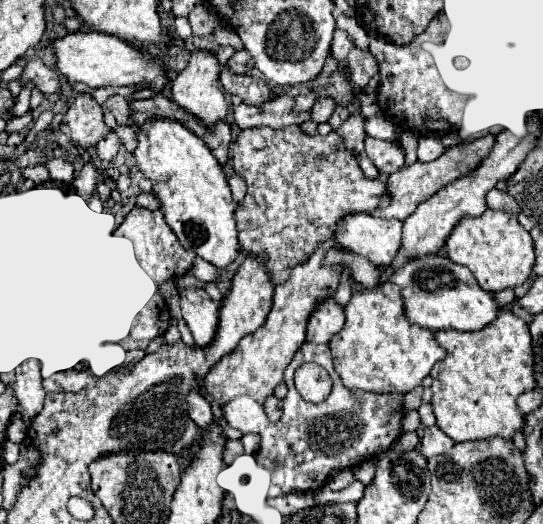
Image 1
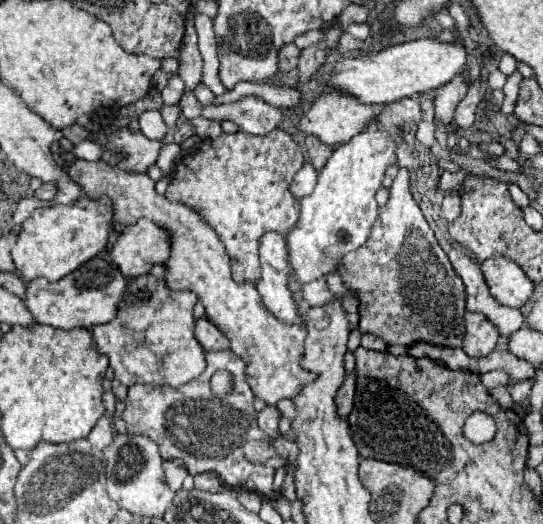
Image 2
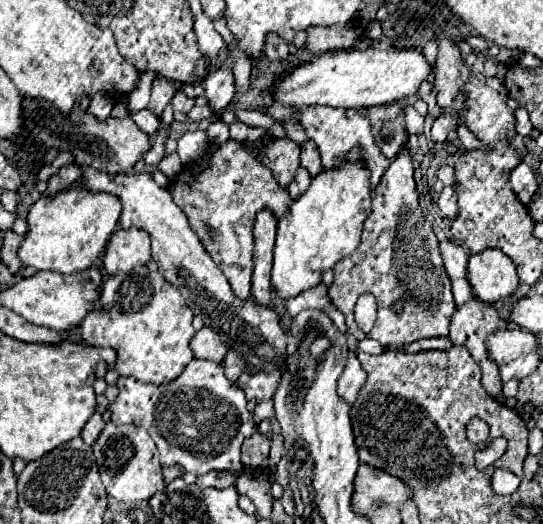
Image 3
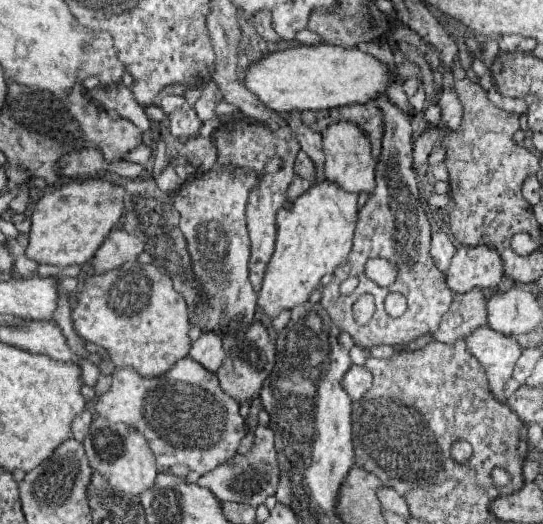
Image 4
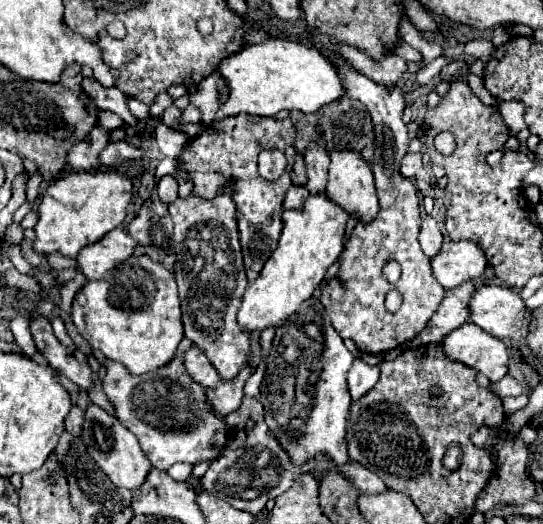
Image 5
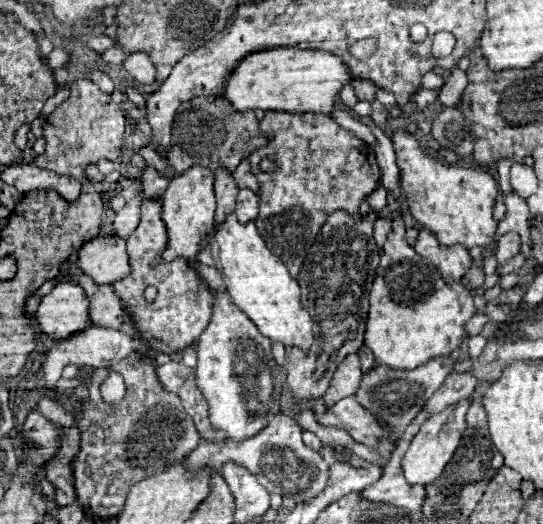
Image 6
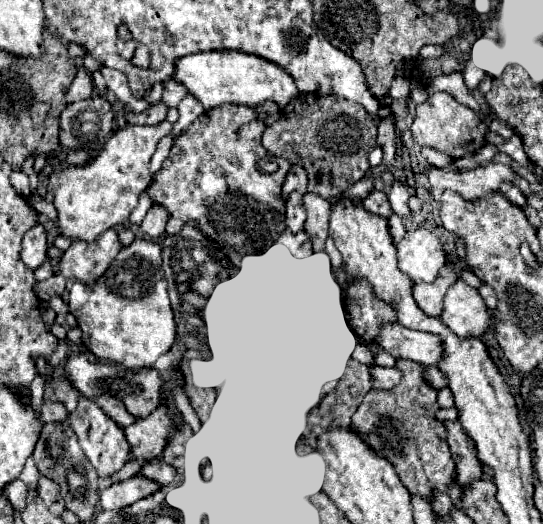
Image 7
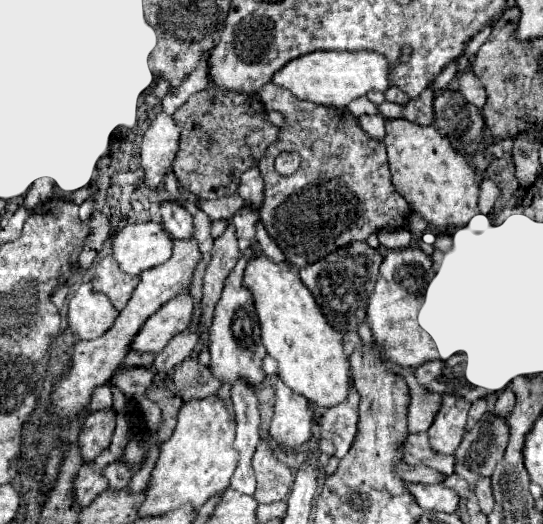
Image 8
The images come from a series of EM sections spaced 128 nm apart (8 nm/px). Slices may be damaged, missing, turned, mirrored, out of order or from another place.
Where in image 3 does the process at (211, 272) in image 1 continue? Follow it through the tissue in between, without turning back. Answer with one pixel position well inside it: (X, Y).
(316, 299)

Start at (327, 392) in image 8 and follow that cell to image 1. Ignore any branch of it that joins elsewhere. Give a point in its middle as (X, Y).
(196, 203)

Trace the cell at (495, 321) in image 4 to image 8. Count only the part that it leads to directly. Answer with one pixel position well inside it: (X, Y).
(89, 314)

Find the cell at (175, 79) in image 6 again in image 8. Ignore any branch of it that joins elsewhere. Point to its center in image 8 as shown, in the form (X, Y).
(327, 9)

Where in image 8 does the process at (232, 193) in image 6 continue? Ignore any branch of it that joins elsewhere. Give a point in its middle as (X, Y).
(225, 252)

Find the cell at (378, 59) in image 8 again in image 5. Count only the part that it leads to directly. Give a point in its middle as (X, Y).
(281, 74)

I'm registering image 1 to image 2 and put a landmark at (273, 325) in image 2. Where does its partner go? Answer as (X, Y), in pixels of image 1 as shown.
(269, 325)

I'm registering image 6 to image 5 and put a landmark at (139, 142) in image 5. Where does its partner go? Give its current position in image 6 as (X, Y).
(403, 142)

